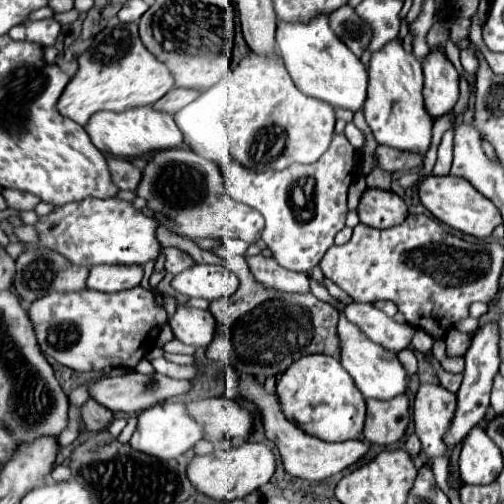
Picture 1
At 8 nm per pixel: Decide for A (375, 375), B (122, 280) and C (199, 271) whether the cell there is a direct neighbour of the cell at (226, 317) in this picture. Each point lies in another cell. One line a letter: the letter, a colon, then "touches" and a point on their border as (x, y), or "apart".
A: touches (337, 320)
B: apart
C: touches (237, 282)

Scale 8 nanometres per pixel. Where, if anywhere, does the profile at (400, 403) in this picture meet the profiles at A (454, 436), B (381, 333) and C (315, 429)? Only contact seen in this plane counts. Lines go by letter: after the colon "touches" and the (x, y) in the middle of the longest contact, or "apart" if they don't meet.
A: apart
B: apart
C: touches (365, 418)

